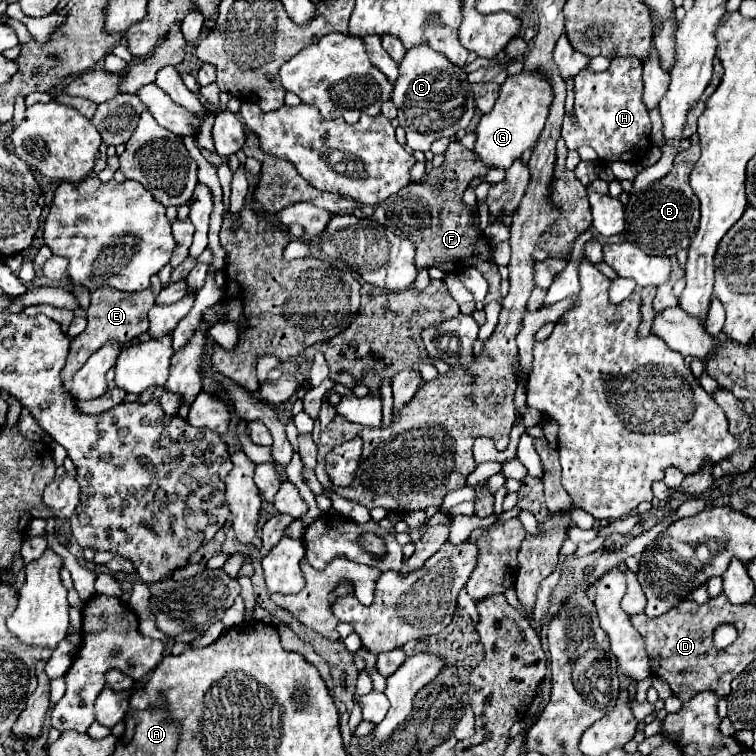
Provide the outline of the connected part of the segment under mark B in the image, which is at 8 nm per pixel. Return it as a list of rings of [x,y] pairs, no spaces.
[[[692,144],[688,150],[682,150],[674,158],[674,168],[660,180],[652,182],[626,204],[626,230],[624,236],[628,242],[634,242],[634,236],[640,236],[640,248],[646,252],[660,252],[666,256],[676,254],[680,248],[688,248],[690,238],[696,234],[700,218],[700,202],[690,188],[690,172],[700,158],[700,144]]]

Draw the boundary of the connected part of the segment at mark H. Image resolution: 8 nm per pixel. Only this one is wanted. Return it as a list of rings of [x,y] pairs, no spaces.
[[[614,58],[612,62],[610,62],[610,68],[606,70],[606,72],[588,72],[588,70],[582,70],[582,72],[578,72],[576,76],[574,76],[574,120],[564,120],[564,142],[566,142],[566,146],[568,146],[568,150],[576,150],[578,146],[582,146],[582,144],[588,144],[588,146],[592,146],[594,150],[596,150],[596,154],[598,154],[598,160],[602,160],[602,162],[608,162],[608,160],[622,160],[622,162],[630,162],[630,160],[634,160],[634,156],[642,150],[642,148],[648,148],[648,144],[650,144],[650,118],[648,118],[648,110],[646,110],[646,106],[644,106],[644,102],[642,102],[642,88],[644,88],[644,82],[642,82],[642,62],[638,60],[638,58]]]

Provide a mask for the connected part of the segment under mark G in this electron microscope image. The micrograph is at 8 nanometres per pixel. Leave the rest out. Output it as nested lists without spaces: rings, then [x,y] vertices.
[[[520,72],[516,76],[508,76],[500,88],[500,96],[492,112],[484,114],[476,128],[476,158],[488,168],[508,170],[512,162],[522,156],[524,150],[536,144],[544,128],[552,98],[552,88],[548,80],[542,76],[542,72]]]

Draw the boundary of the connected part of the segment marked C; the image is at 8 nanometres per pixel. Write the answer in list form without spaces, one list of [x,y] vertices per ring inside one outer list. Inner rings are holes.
[[[420,44],[412,50],[406,52],[404,60],[400,62],[400,76],[394,84],[394,92],[392,92],[392,102],[398,108],[398,120],[400,126],[406,130],[406,144],[412,150],[430,150],[430,144],[442,136],[450,138],[454,136],[458,130],[468,128],[472,116],[474,116],[474,90],[472,84],[466,82],[466,72],[458,66],[454,66],[452,62],[446,60],[446,56],[440,56],[440,52],[434,52],[432,48],[428,48],[426,44]]]

